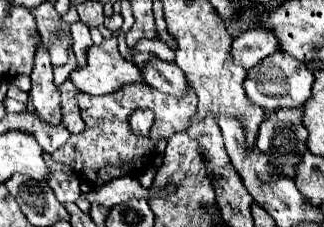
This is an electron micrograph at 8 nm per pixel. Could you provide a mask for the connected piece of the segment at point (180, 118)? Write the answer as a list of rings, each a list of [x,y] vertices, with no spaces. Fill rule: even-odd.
[[[145,82],[125,84],[119,90],[103,96],[89,96],[89,94],[77,94],[75,96],[81,108],[81,118],[85,122],[85,130],[79,134],[71,134],[69,142],[65,142],[59,150],[51,154],[55,162],[71,166],[71,170],[91,188],[105,186],[113,178],[119,176],[139,176],[155,158],[157,142],[163,138],[169,138],[171,134],[185,130],[189,116],[195,112],[197,100],[195,90],[191,84],[187,84],[185,96],[169,96]],[[135,108],[151,108],[155,112],[155,124],[149,132],[149,136],[139,138],[133,136],[127,126],[127,114]]]

